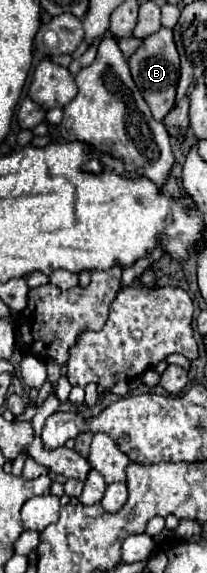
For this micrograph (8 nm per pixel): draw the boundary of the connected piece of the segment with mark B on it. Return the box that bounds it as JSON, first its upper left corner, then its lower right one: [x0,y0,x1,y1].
[128,27,180,121]

